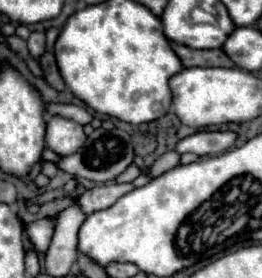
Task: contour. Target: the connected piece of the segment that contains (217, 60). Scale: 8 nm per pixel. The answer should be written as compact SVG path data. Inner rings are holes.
M172 42L170 46L184 66L226 66L226 68L234 66L234 62L222 50L194 50L178 42Z

